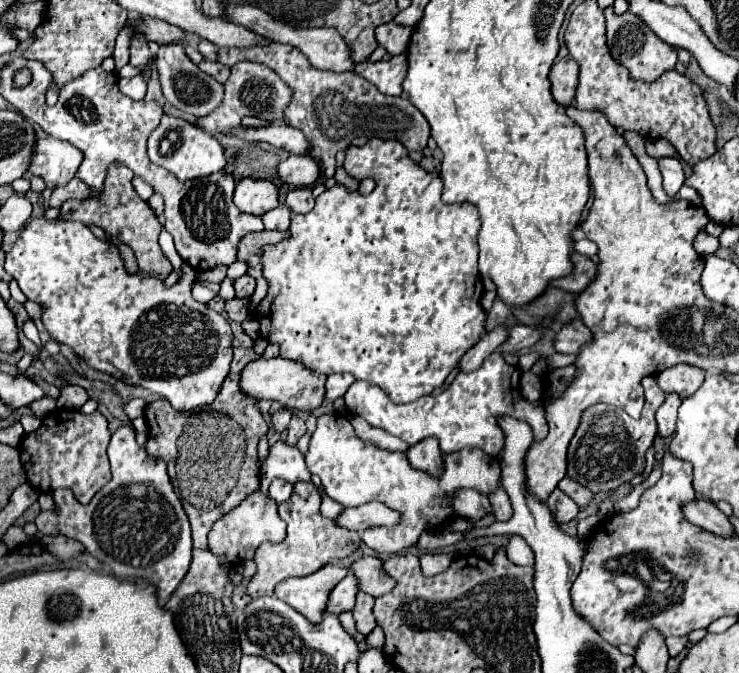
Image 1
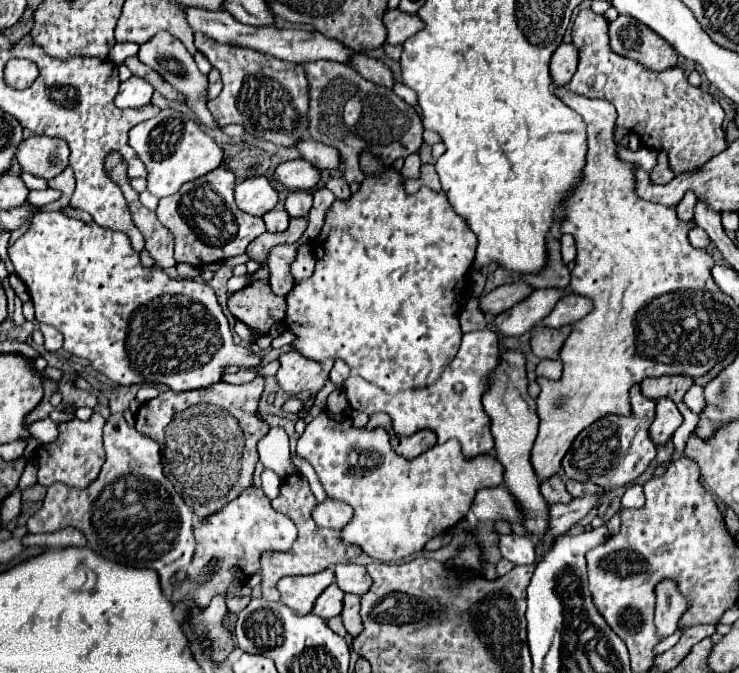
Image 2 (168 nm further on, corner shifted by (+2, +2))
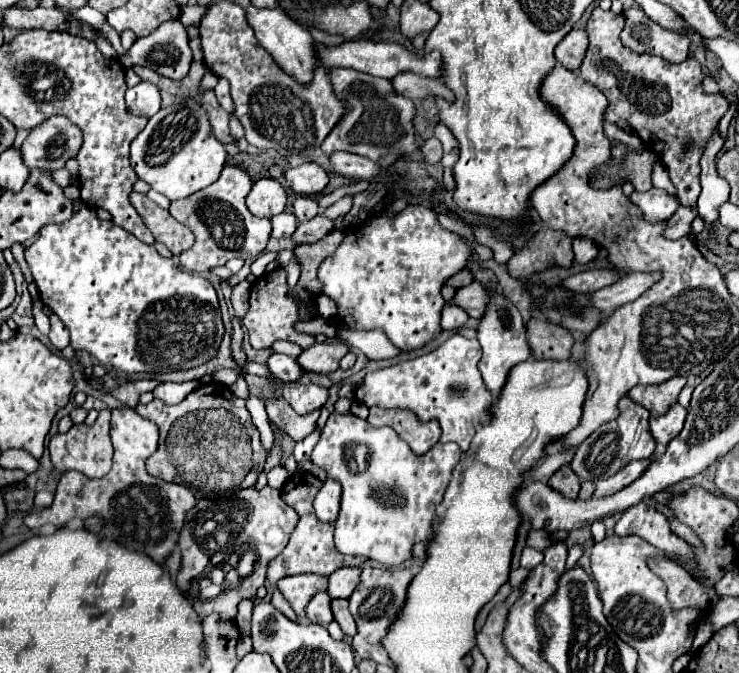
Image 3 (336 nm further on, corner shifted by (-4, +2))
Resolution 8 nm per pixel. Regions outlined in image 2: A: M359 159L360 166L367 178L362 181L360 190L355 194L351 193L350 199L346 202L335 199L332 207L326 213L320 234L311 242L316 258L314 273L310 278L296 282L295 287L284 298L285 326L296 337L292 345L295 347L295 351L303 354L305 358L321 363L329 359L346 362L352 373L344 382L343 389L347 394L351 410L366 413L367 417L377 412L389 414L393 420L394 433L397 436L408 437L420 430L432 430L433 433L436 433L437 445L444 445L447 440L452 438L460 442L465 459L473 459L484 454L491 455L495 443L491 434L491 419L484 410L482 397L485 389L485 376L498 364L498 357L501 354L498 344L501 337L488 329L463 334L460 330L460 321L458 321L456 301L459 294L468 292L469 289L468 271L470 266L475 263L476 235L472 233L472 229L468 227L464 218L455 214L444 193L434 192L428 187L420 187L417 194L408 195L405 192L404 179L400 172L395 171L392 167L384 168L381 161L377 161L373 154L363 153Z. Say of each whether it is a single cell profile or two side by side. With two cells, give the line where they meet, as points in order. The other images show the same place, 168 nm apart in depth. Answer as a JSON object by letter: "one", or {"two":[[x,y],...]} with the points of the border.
{"A":{"two":[[463,334],[454,355],[430,384],[387,392],[376,383],[352,372]]}}

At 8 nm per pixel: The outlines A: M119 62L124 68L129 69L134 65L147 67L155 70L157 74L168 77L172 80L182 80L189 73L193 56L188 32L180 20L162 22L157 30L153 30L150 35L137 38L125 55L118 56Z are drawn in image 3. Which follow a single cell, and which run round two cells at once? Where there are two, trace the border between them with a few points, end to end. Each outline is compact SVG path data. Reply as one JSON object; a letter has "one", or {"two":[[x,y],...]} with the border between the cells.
{"A":"one"}

